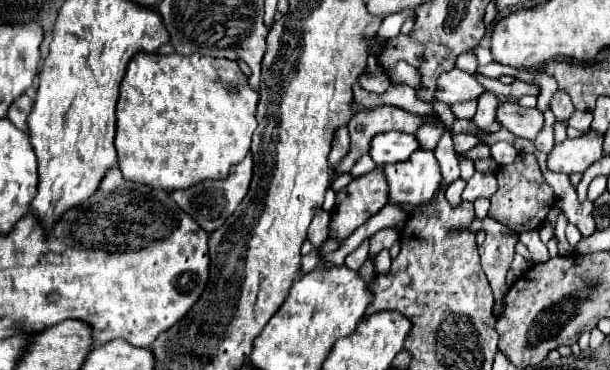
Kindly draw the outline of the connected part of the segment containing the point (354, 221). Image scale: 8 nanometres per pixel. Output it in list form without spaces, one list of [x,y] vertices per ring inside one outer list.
[[[374,168],[366,176],[354,178],[336,194],[336,202],[330,232],[344,240],[388,204],[388,182],[384,170]]]

